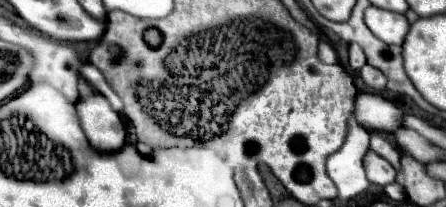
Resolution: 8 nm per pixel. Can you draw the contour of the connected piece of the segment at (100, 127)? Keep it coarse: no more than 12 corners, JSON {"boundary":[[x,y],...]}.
{"boundary":[[104,96],[76,102],[90,146],[116,152],[126,144],[120,116]]}

